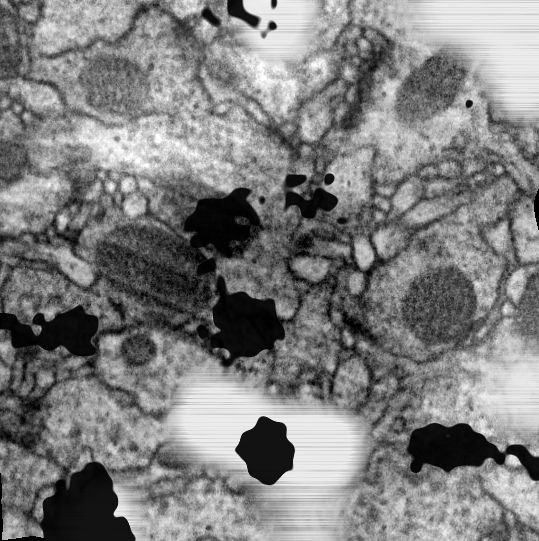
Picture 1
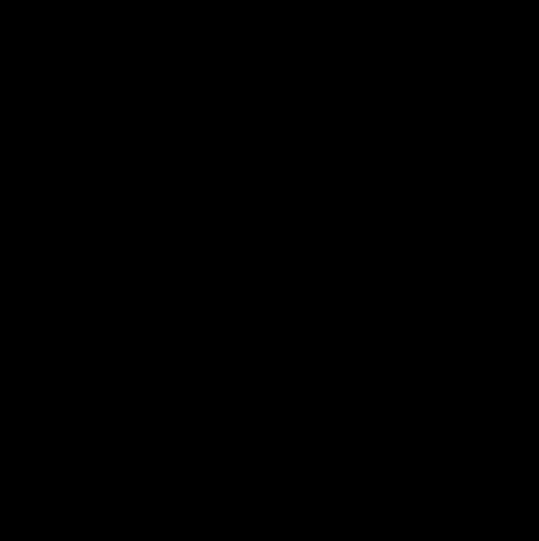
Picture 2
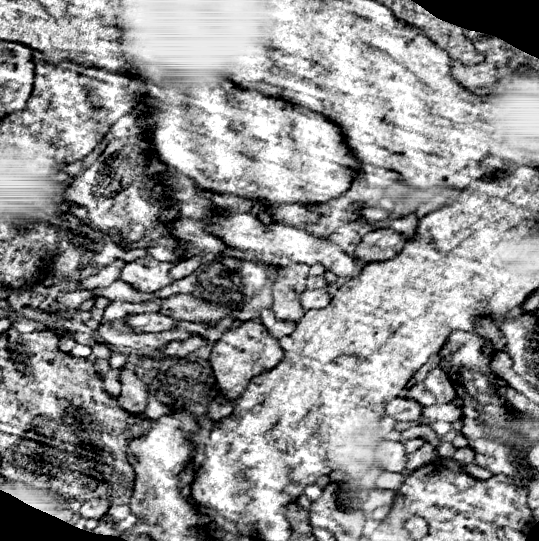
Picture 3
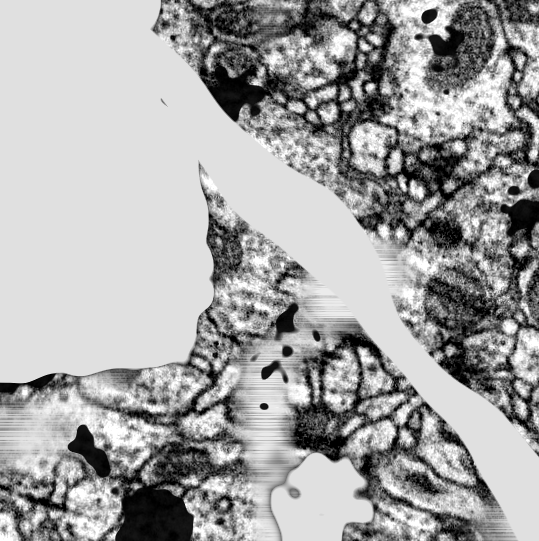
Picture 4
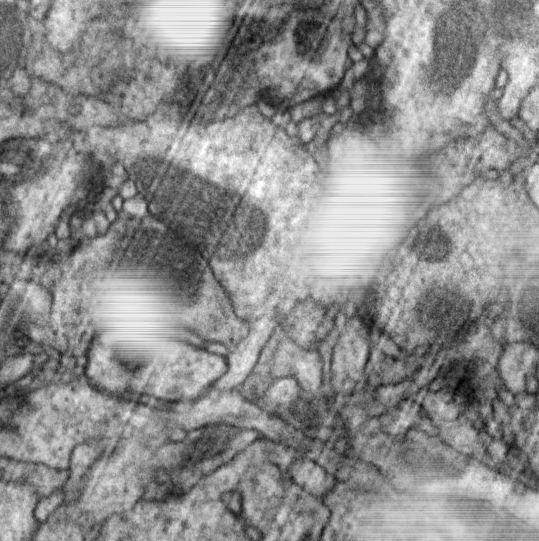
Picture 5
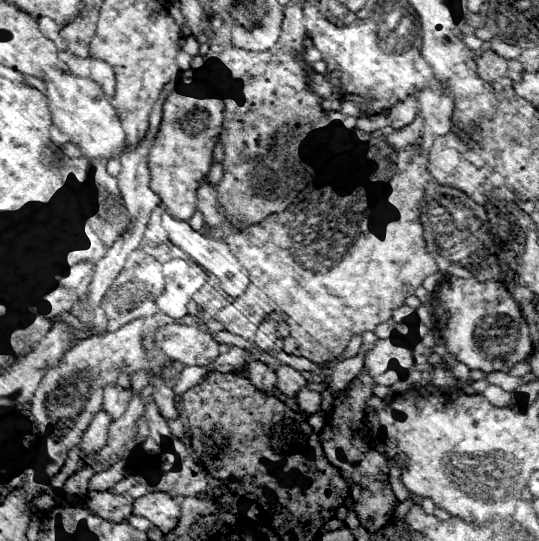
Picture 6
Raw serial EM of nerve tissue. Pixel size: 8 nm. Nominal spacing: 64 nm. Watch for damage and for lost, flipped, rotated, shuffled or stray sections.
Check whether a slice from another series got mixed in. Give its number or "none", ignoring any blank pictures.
3

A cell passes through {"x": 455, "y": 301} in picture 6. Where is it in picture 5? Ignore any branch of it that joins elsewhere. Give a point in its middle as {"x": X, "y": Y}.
{"x": 310, "y": 56}

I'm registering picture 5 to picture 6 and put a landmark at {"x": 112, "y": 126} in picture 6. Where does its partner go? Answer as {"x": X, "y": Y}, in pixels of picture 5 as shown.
{"x": 137, "y": 439}

